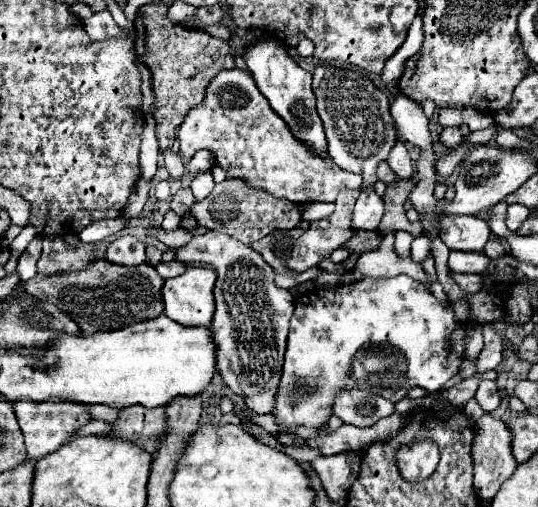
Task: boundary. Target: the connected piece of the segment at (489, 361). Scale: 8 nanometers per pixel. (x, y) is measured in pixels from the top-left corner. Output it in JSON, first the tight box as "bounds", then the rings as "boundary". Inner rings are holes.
{"bounds":[475,327,503,377],"boundary":[[[483,327],[483,337],[485,337],[485,347],[477,357],[477,373],[475,377],[479,377],[481,373],[496,369],[501,363],[501,353],[503,353],[503,341],[501,337],[489,327]]]}

